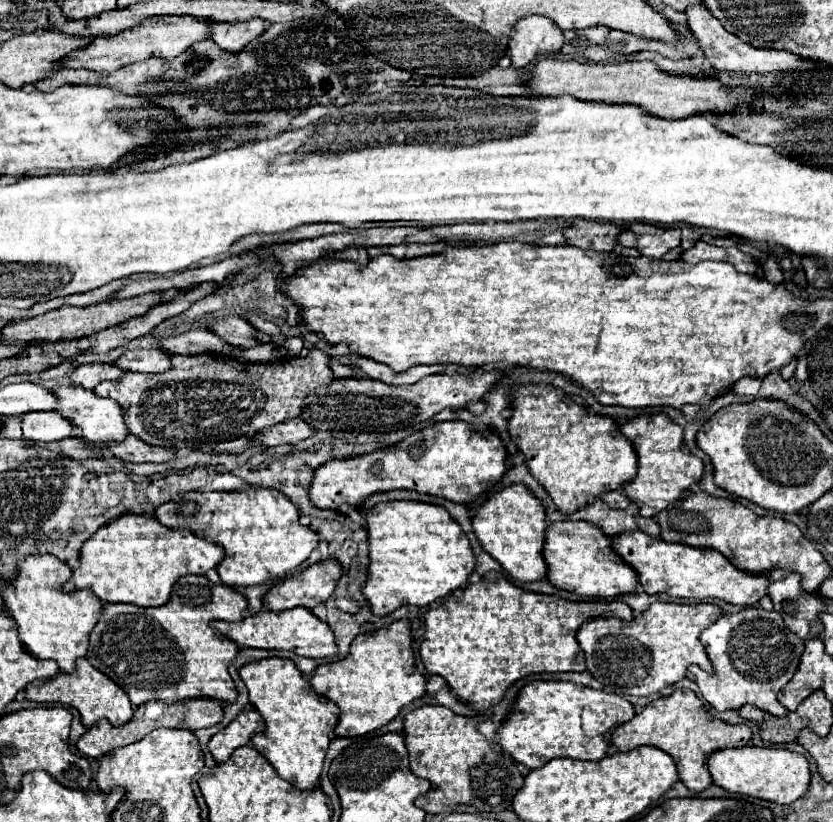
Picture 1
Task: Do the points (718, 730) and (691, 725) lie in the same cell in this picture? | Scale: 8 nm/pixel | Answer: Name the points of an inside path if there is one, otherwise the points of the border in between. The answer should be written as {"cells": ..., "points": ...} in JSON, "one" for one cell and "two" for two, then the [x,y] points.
{"cells":"one","points":[[700,726]]}

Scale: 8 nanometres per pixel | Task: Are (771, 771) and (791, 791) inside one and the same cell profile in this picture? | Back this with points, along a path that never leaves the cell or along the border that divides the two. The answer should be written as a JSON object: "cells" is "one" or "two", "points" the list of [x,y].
{"cells":"one","points":[[782,780]]}

